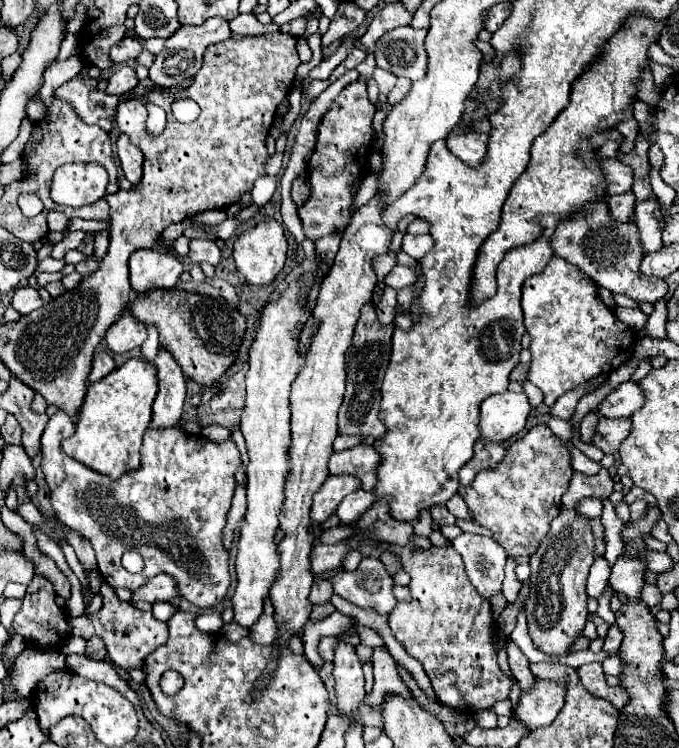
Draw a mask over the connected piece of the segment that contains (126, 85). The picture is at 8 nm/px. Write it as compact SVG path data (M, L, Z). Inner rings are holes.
M121 66L111 74L105 92L109 92L111 96L119 96L119 94L123 94L123 92L135 88L135 86L137 86L135 70L131 66Z

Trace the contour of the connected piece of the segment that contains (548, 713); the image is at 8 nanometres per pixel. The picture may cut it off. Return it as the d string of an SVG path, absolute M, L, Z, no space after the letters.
M535 676L531 688L521 694L515 714L523 724L535 730L551 724L555 716L561 712L563 704L565 704L563 680L541 680Z

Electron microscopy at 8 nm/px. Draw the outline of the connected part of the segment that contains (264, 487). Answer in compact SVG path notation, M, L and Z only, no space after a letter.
M321 262L319 270L313 274L305 274L299 280L295 280L289 290L273 304L267 304L263 308L263 318L261 318L261 328L257 330L255 342L249 352L249 372L247 372L247 404L241 412L241 432L247 442L247 454L249 454L249 464L247 464L247 516L245 524L241 528L241 538L237 544L237 588L231 598L233 602L233 612L235 612L235 622L243 628L251 628L257 624L259 616L263 614L265 598L269 596L271 586L277 580L277 570L279 570L279 546L275 544L275 530L279 526L279 510L285 500L285 484L291 468L291 458L289 458L289 448L291 448L291 430L289 430L289 418L291 418L291 404L289 404L289 390L291 384L297 376L297 368L301 366L301 354L299 354L299 344L291 338L291 332L297 330L299 322L307 322L309 314L305 312L305 306L297 304L297 298L301 292L309 292L311 286L315 284L319 272L321 272Z

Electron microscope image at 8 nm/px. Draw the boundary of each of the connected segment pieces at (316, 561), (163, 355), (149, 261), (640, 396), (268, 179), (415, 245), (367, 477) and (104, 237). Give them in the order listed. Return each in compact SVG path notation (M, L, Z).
M337 542L333 546L327 544L315 544L311 548L311 574L319 576L323 572L329 572L333 568L339 568L343 562L343 556L349 552L347 542Z
M159 346L159 352L155 360L151 360L157 368L157 380L159 380L159 392L153 402L153 420L151 428L171 428L181 418L181 408L185 402L185 376L181 366L175 362L173 354Z
M137 250L129 260L131 286L137 294L157 288L173 288L183 272L183 266L169 252Z
M625 382L599 404L599 414L609 418L621 418L621 416L629 418L643 404L645 404L645 392L639 386L639 382Z
M261 176L261 178L255 182L253 190L251 190L253 202L255 202L257 206L263 206L265 202L269 202L269 198L271 198L273 192L275 192L275 186L277 186L277 180L273 180L273 176Z
M405 234L403 238L403 246L401 250L407 252L409 256L413 256L415 260L421 260L427 252L433 250L433 236L431 234L423 234L423 236L413 236L413 234Z
M359 444L343 452L333 452L329 458L329 474L331 476L341 476L341 474L355 476L361 482L361 488L365 492L371 492L379 462L381 462L381 456L377 456L373 446Z
M101 230L97 233L94 241L93 255L96 259L101 260L107 253L109 246L109 230Z

